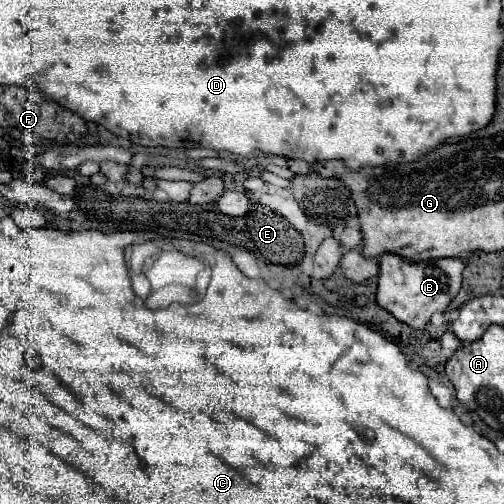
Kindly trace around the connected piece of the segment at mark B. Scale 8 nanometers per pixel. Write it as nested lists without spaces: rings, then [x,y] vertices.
[[[381,254],[379,256],[379,282],[377,282],[377,302],[381,308],[391,312],[397,320],[409,324],[411,328],[423,328],[435,312],[445,312],[449,302],[457,296],[461,288],[461,274],[465,262],[463,258],[441,258],[441,260],[401,260],[401,256]]]

